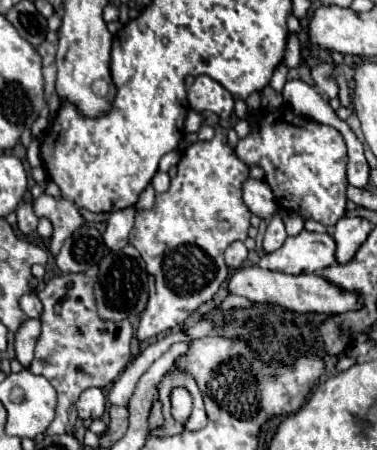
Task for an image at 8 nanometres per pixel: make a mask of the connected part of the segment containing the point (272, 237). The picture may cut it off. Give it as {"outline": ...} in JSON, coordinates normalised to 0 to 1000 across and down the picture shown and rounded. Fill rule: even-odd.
{"outline":[[[729,476],[714,493],[708,493],[708,516],[698,529],[698,556],[703,560],[729,560],[740,556],[761,533],[761,516],[751,502],[751,489],[740,476]]]}

